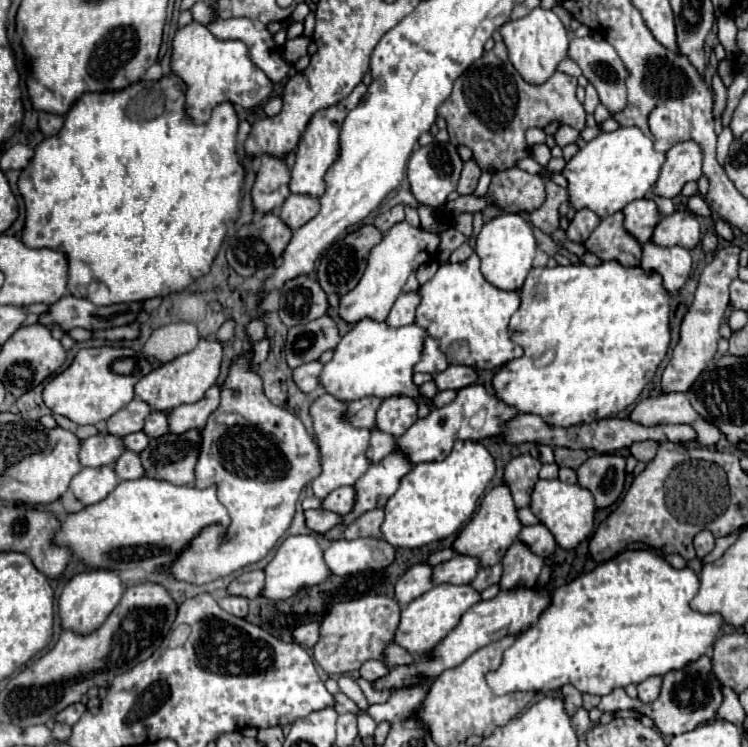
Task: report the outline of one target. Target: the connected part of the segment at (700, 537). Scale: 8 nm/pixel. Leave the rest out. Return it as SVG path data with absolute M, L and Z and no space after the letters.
M709 530L699 532L695 536L695 540L693 540L693 546L695 546L695 552L697 552L699 558L703 558L705 554L709 554L713 550L713 544L715 544L715 538L713 538L713 534Z

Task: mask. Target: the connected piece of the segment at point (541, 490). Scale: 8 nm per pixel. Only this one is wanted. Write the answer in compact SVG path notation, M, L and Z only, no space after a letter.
M539 480L531 494L529 508L539 518L539 522L549 528L557 546L565 550L575 548L581 540L585 540L593 532L593 520L597 508L591 492L577 484L565 484L561 480Z

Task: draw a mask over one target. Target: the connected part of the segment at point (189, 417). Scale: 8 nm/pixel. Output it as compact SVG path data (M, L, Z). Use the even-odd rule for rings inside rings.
M211 386L199 402L183 404L183 406L173 408L167 416L169 432L171 434L185 434L193 428L197 428L197 430L203 428L205 420L209 418L209 414L219 404L219 394L221 394L221 386Z

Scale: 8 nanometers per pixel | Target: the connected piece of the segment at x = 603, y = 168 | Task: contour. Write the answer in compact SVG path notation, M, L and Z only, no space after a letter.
M621 126L615 132L601 132L595 140L587 142L563 168L567 180L569 206L573 210L589 208L599 218L611 216L623 210L629 202L645 198L645 194L655 186L665 154L653 148L653 142L635 126Z

